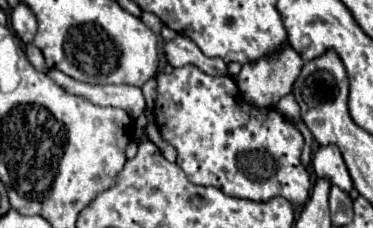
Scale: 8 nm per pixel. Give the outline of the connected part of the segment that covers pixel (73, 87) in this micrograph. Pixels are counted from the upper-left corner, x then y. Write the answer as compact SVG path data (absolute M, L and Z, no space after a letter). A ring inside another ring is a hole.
M50 70L48 76L56 84L60 84L66 92L72 92L76 96L84 96L86 100L90 100L92 104L98 104L98 106L122 108L135 121L142 114L144 106L146 106L142 90L136 88L136 86L94 86L94 84L78 82L74 78L62 74L60 70Z

